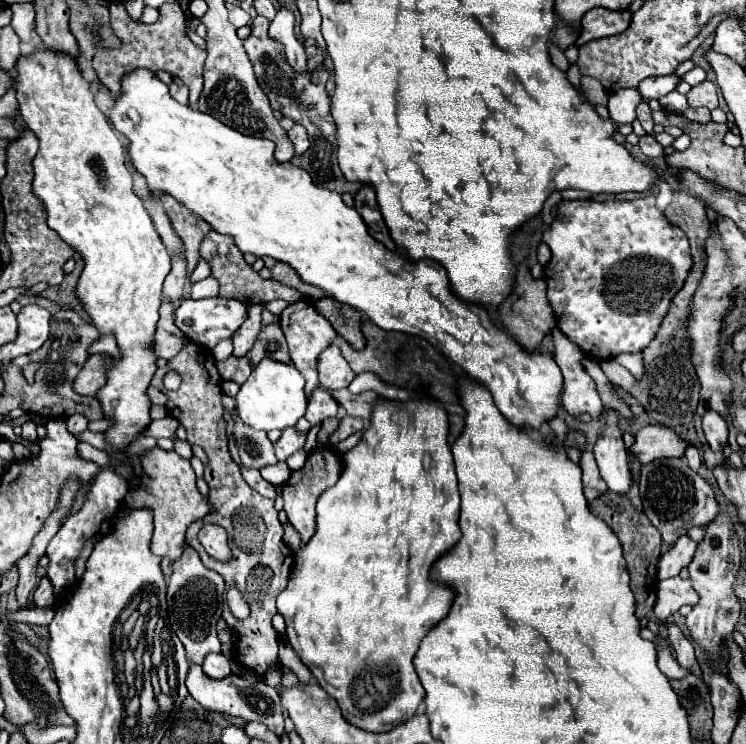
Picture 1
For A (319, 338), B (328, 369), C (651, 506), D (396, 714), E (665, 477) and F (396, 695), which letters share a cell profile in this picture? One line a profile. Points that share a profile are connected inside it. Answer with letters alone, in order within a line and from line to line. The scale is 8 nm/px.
A
B
C E
D F

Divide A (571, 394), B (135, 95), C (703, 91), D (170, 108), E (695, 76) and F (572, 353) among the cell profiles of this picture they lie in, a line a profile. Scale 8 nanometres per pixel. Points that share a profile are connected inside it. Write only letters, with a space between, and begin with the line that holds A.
A F
B D
C
E

